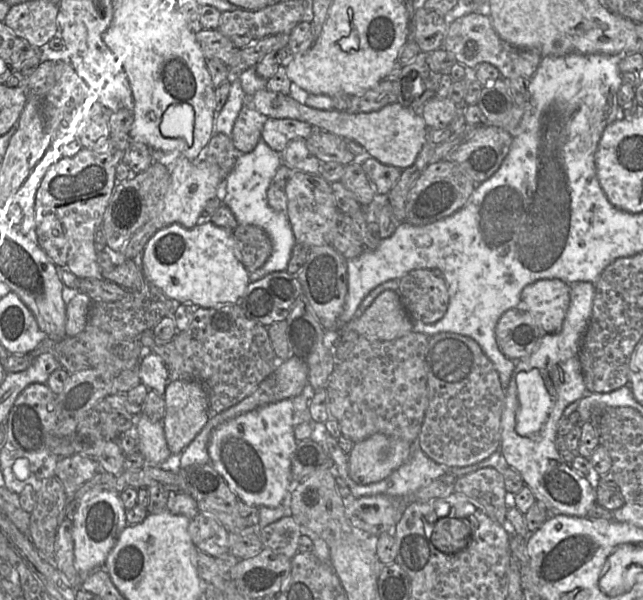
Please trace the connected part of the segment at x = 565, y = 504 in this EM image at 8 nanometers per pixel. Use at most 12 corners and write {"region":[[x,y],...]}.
{"region":[[595,284],[570,285],[562,330],[516,361],[502,462],[549,517],[587,517],[587,477],[556,447],[588,392],[580,346]]}

